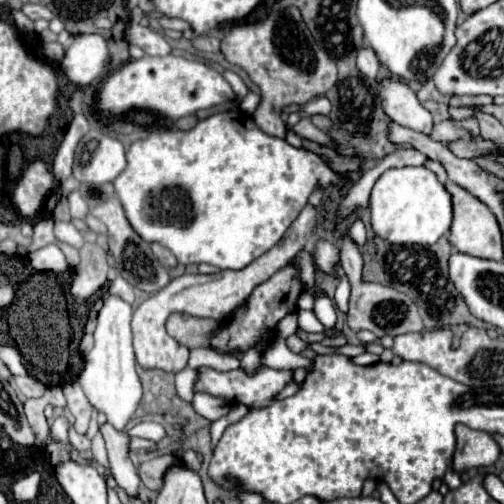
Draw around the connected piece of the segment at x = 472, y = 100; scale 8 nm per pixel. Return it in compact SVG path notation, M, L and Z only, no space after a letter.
M452 96L450 98L450 106L482 106L482 104L490 104L492 98L490 96Z

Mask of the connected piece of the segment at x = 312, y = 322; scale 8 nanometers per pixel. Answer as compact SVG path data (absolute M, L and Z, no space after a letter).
M300 310L298 312L298 328L304 330L304 332L322 332L320 320L308 310Z

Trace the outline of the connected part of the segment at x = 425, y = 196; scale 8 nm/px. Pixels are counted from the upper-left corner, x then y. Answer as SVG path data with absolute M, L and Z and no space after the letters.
M426 168L388 170L374 184L370 212L372 228L380 238L404 246L432 246L450 232L452 196L436 174Z

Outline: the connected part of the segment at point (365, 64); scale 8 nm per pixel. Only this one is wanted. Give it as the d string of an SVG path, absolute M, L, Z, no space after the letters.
M372 48L360 50L356 62L358 62L358 68L360 68L360 72L362 72L364 76L376 78L376 74L378 74L378 70L380 70L380 62L378 62L378 58L376 58L376 54L374 54Z

